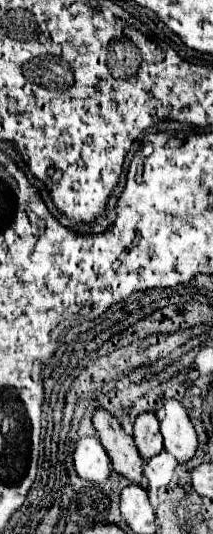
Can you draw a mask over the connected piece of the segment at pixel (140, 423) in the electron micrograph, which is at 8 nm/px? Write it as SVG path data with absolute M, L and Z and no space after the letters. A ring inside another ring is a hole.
M143 412L137 416L133 424L133 440L141 456L151 458L161 452L163 442L161 442L161 432L159 432L159 420L153 412Z

